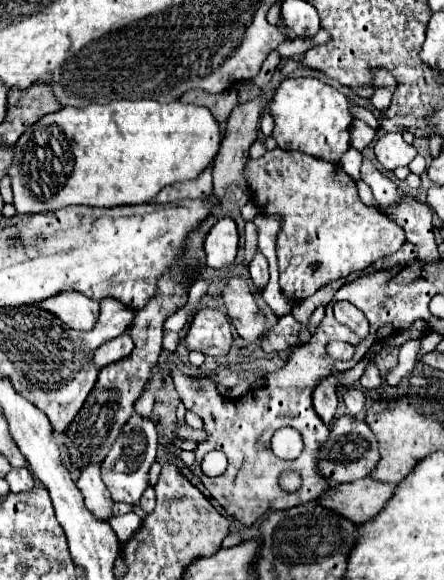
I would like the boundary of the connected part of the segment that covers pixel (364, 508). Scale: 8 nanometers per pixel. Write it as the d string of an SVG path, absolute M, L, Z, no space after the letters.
M364 477L354 483L334 485L328 493L324 493L324 497L318 497L318 503L360 525L372 519L386 505L386 501L394 495L394 489L394 485Z

